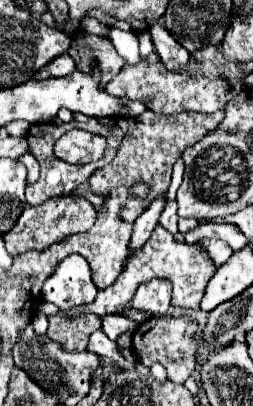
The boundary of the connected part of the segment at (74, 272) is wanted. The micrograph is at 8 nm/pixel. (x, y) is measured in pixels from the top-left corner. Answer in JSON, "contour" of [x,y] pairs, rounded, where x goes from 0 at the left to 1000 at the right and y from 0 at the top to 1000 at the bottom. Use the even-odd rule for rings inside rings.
{"contour":[[[269,628],[166,707],[166,736],[245,766],[364,746],[379,722],[387,707],[364,692],[348,643],[316,628]]]}

